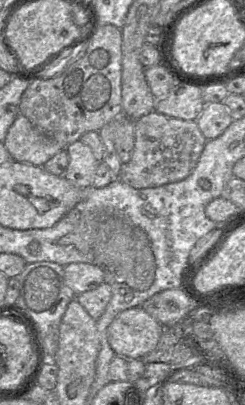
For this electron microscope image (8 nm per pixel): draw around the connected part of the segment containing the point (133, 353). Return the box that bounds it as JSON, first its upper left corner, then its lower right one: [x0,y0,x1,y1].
[107,307,164,359]

